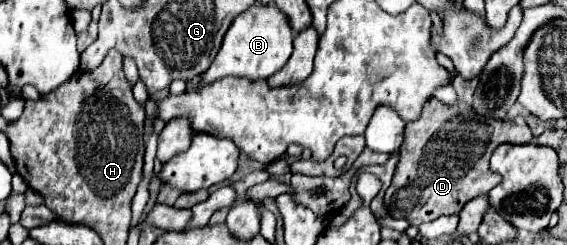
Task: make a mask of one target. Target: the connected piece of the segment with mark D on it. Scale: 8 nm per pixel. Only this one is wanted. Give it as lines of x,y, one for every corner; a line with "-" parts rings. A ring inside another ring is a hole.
431,98
423,108
421,118
405,126
397,170
391,186
385,190
387,212
393,218
405,218
415,226
443,214
459,214
465,202
485,196
501,182
501,178
489,170
491,152
501,142
527,144
533,142
533,134
523,118
479,118
479,114
471,110
471,104
463,100
459,100
455,106
447,106

